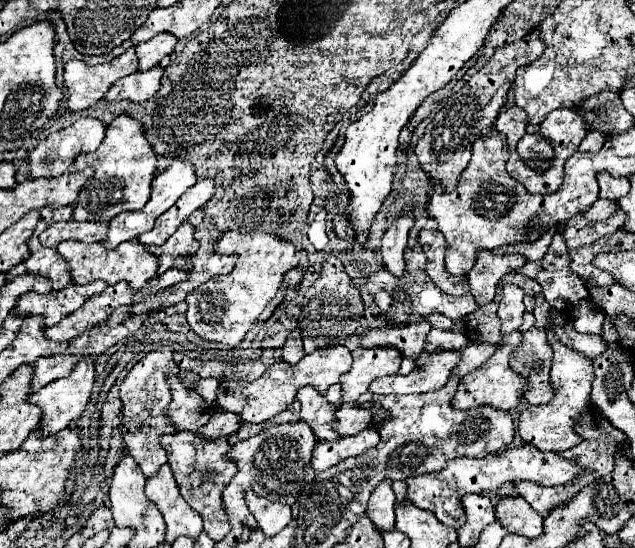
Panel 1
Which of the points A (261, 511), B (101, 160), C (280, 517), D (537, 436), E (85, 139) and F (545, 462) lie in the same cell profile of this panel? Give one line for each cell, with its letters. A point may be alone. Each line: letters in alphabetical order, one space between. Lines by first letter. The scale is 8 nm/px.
A C
B
D
E
F

